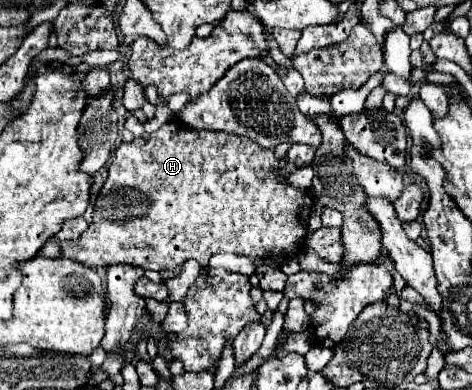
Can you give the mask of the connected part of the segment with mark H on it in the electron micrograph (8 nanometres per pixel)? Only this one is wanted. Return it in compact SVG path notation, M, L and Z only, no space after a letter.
M171 120L151 136L119 144L109 166L109 178L97 196L93 222L79 240L59 242L63 256L93 268L131 264L145 270L179 268L189 258L205 268L217 252L235 252L249 258L295 256L307 236L313 196L309 189L299 190L283 180L289 172L287 166L291 166L287 156L277 160L273 148L259 148L247 136L195 130Z

